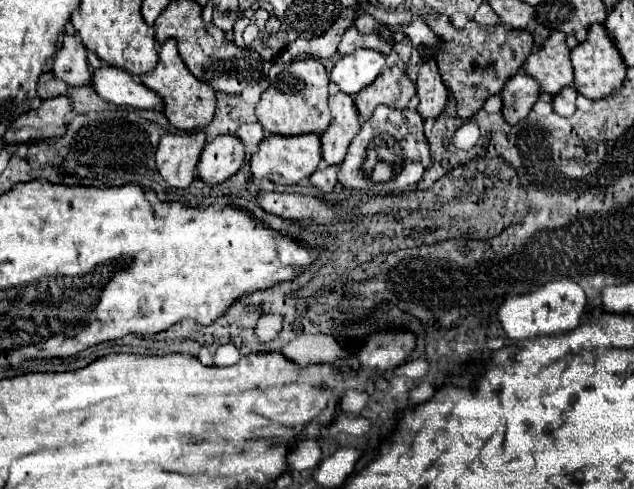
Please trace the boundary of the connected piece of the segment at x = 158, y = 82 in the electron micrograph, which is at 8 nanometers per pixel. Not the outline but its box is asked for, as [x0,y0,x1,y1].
[138,38,216,130]

